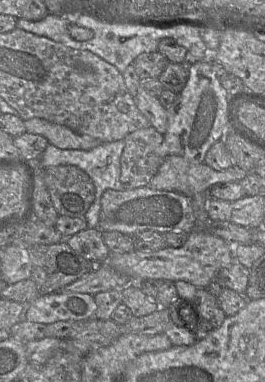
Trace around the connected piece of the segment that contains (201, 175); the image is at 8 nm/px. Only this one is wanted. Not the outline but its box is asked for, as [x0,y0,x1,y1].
[148,155,247,196]

